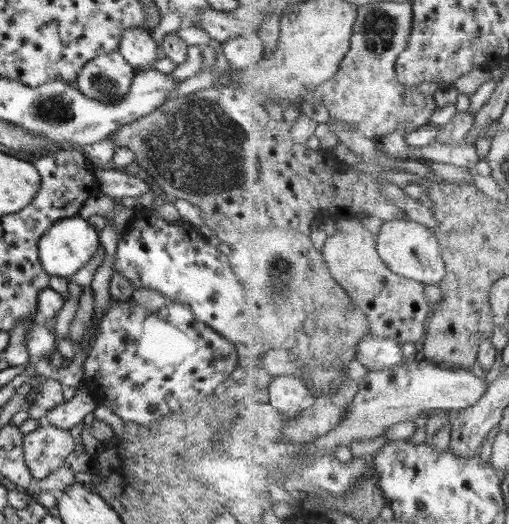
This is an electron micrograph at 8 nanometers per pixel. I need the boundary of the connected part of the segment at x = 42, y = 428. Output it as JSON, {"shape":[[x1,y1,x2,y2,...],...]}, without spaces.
{"shape":[[42,420,30,433,23,435,22,455,34,480,56,472,74,448,69,430,63,430]]}

